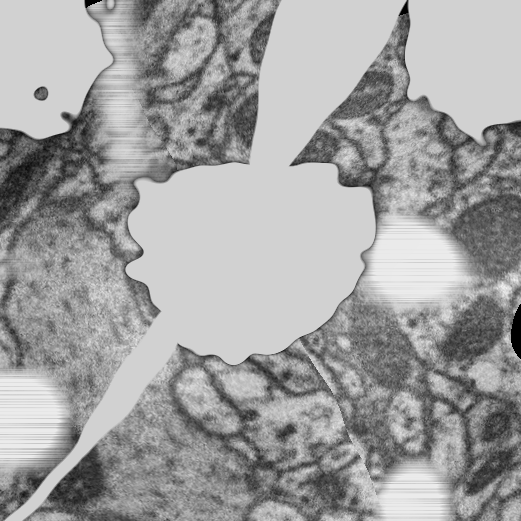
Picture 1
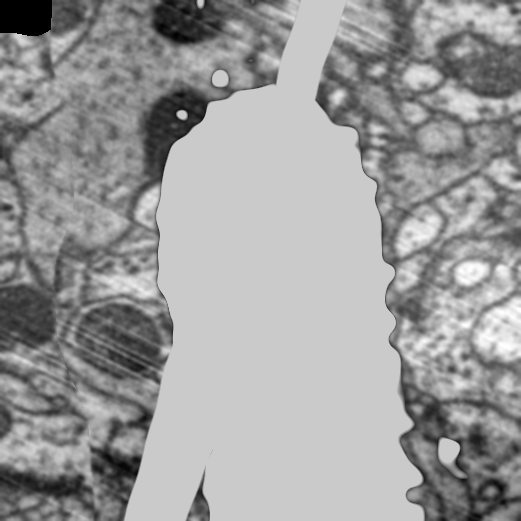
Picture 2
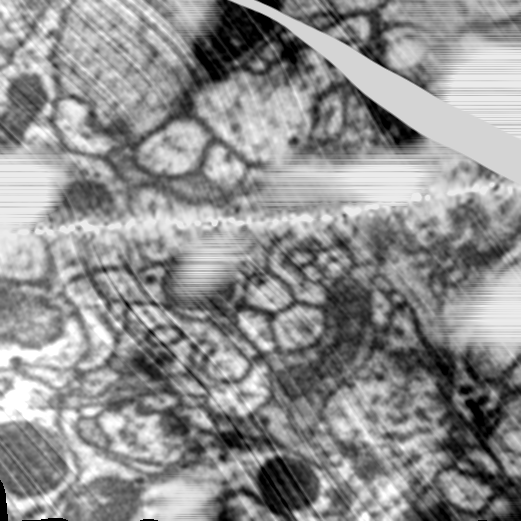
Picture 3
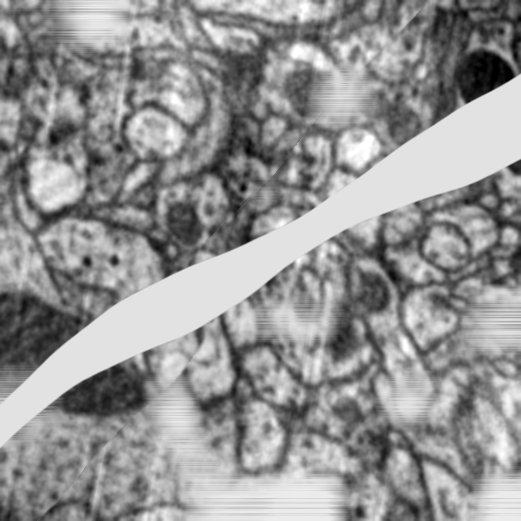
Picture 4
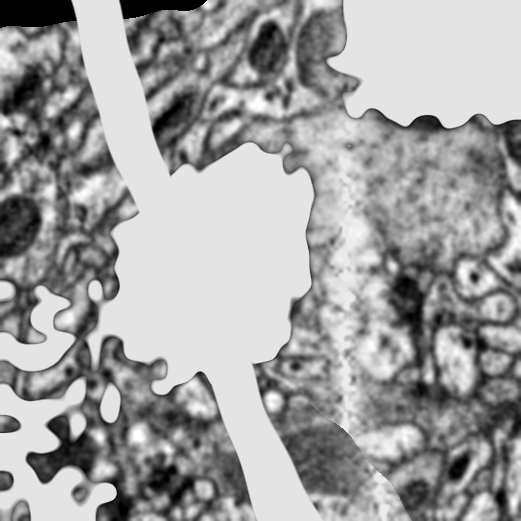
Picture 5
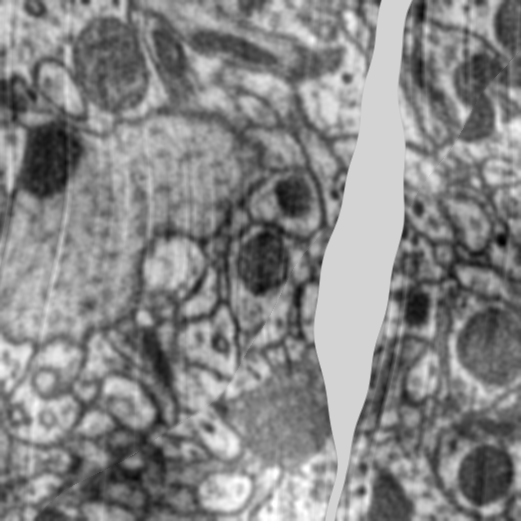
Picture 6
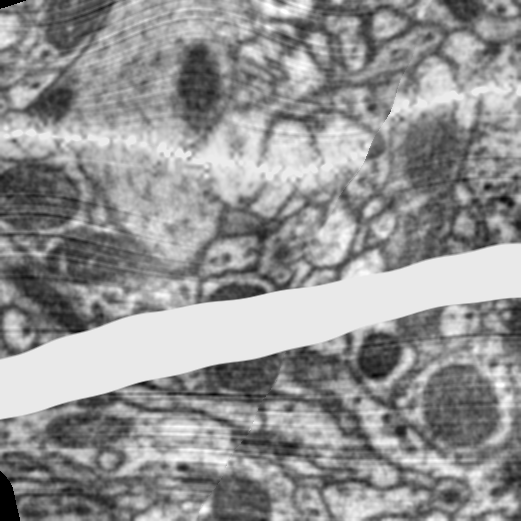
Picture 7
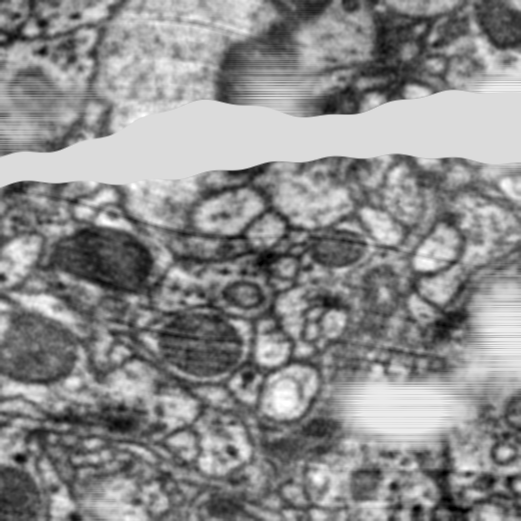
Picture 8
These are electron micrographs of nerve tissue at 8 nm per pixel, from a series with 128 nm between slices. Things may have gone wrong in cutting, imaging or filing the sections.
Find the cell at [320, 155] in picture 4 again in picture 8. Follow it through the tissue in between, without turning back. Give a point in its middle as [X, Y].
[334, 252]

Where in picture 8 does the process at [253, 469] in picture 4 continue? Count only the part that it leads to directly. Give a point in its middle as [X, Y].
[93, 115]

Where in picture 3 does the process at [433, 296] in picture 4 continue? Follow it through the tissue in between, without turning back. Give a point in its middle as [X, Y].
[166, 361]

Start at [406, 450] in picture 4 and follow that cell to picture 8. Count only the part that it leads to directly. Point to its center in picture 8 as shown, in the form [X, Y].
[13, 261]

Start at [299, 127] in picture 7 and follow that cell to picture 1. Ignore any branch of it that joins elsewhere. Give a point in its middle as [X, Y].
[296, 375]

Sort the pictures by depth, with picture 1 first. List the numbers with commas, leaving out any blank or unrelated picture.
1, 5, 6, 7, 2, 8, 3, 4

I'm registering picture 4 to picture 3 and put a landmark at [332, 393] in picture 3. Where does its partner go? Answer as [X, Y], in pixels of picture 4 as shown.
[395, 94]

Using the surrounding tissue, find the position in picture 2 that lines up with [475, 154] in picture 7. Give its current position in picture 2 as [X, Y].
[405, 307]

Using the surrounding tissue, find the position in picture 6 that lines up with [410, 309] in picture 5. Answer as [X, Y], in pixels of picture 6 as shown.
[148, 354]

